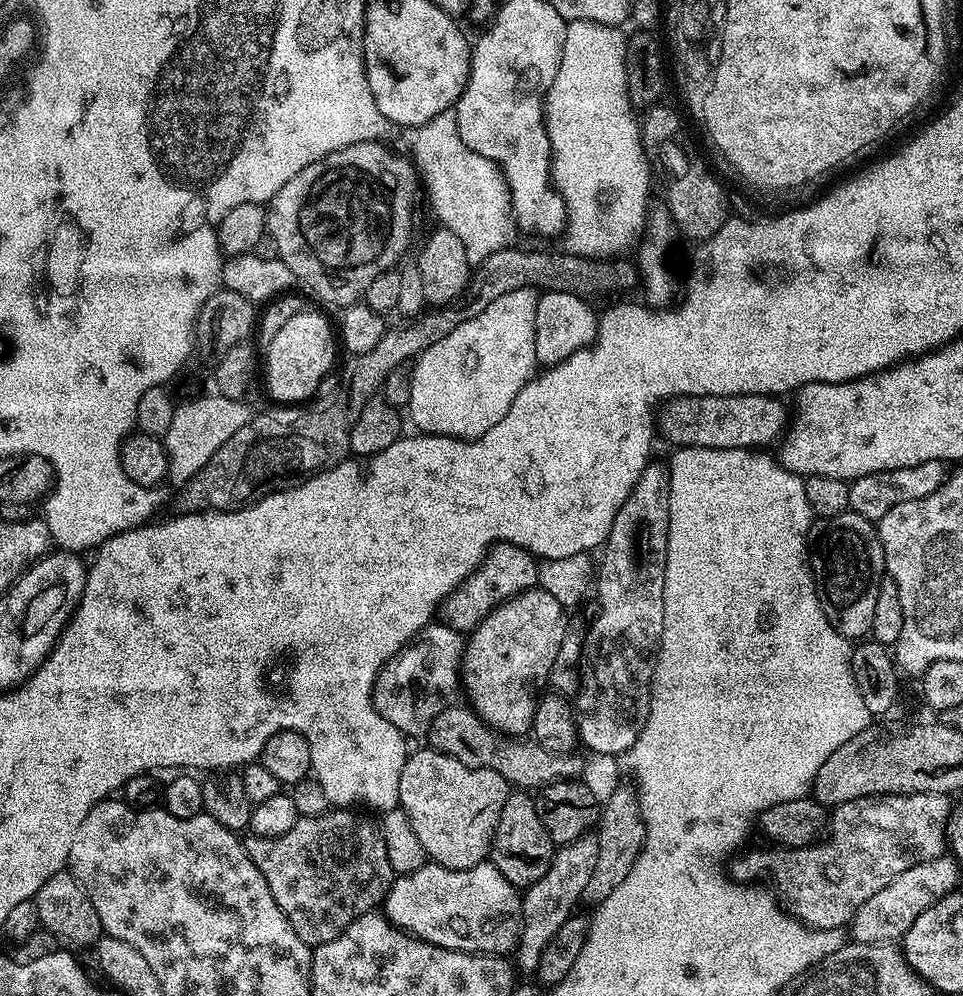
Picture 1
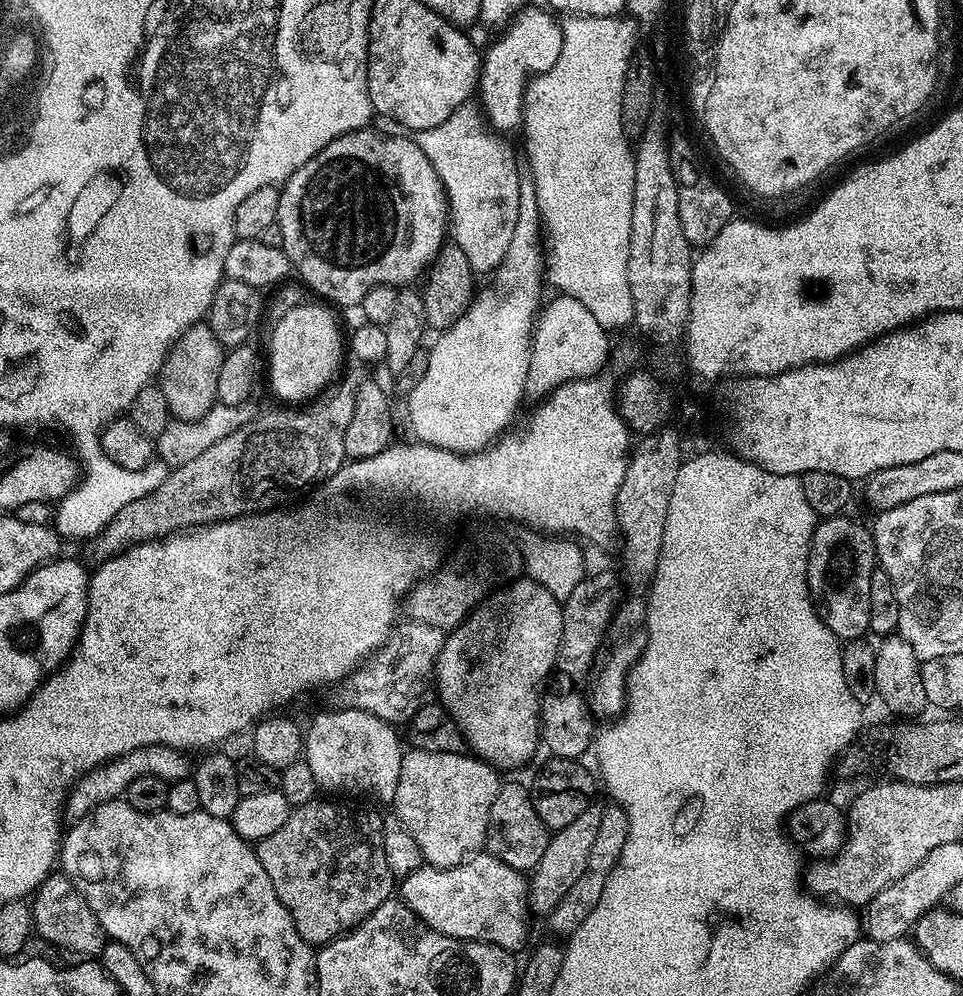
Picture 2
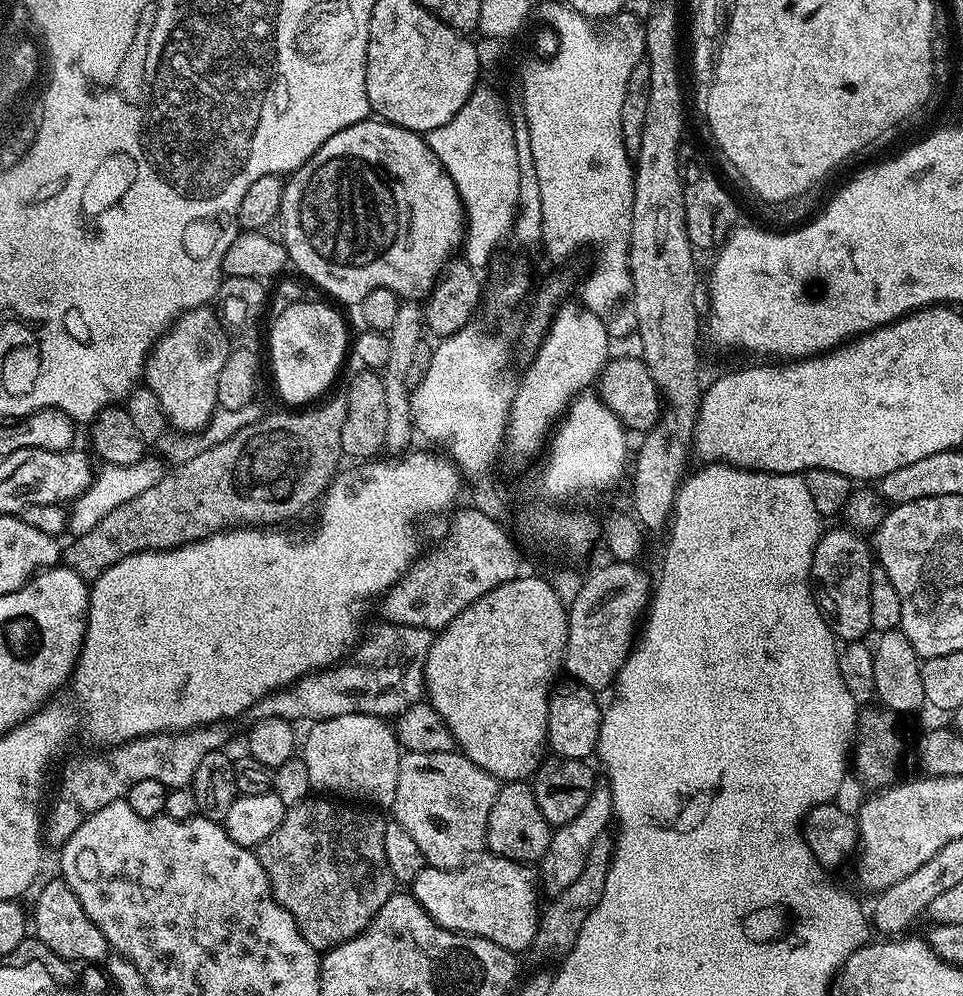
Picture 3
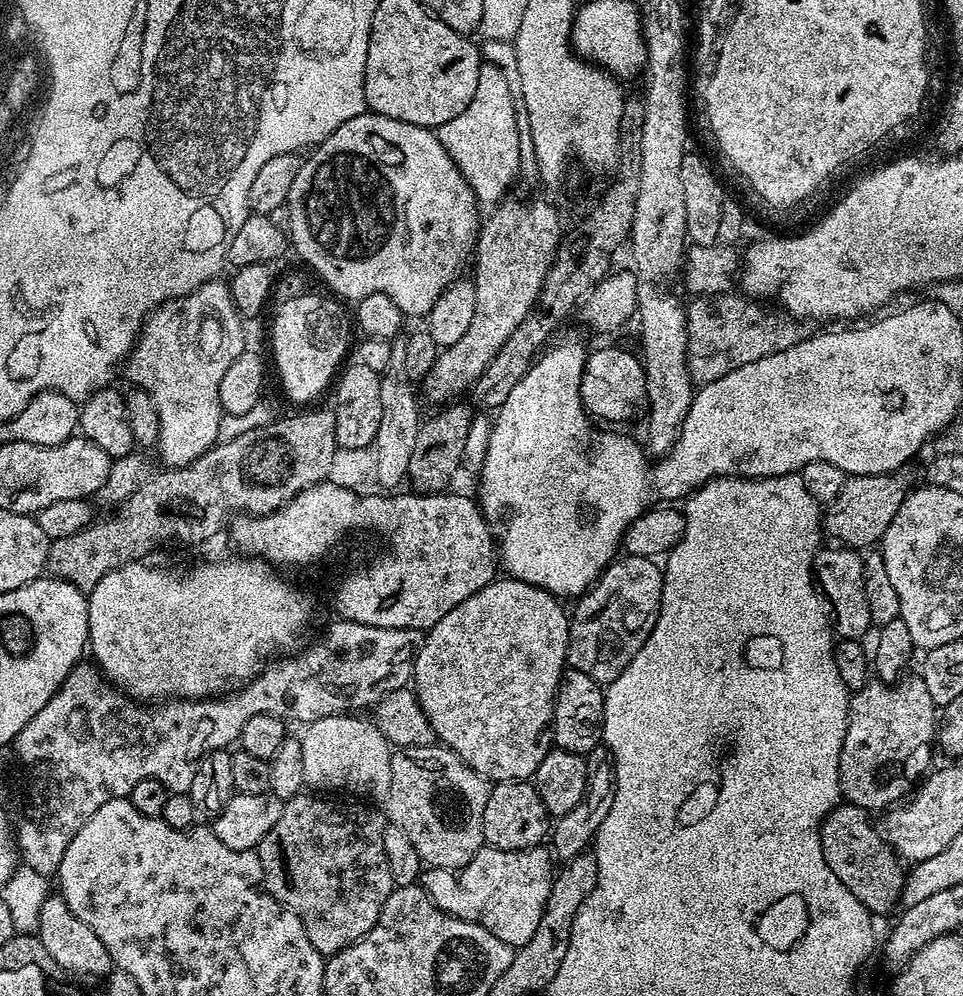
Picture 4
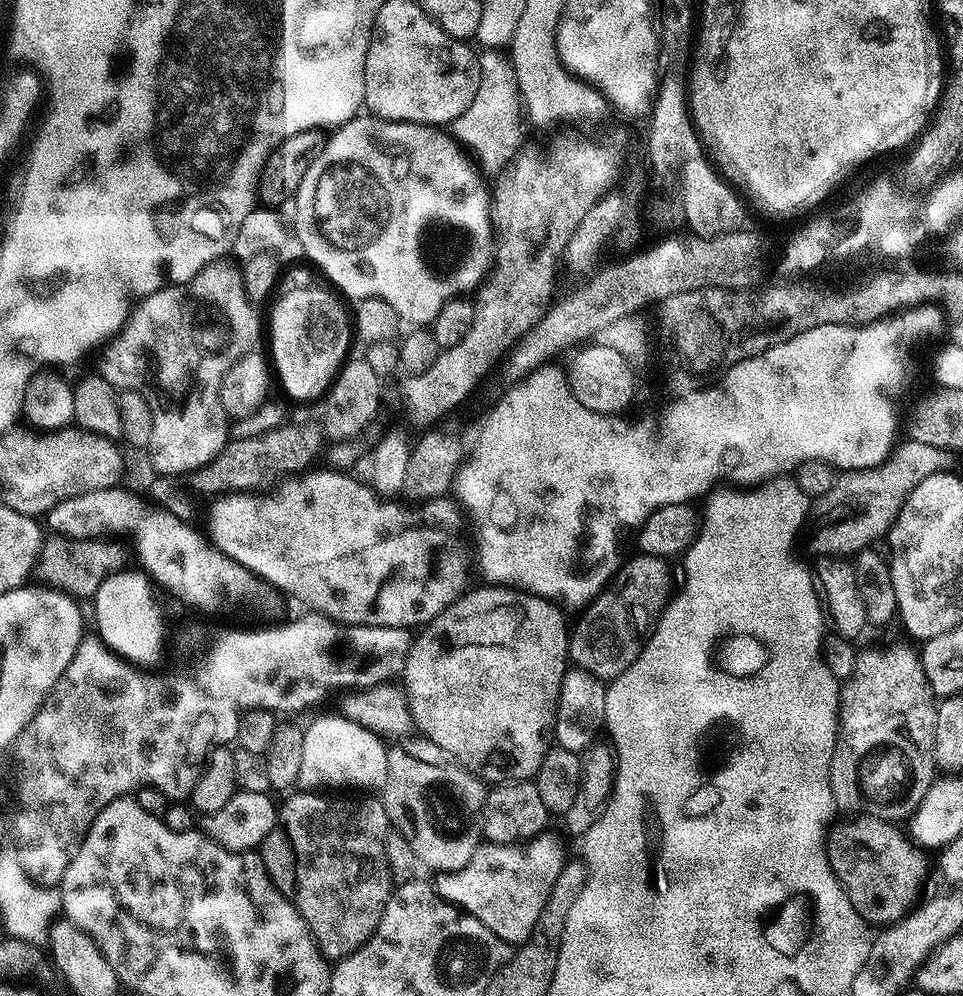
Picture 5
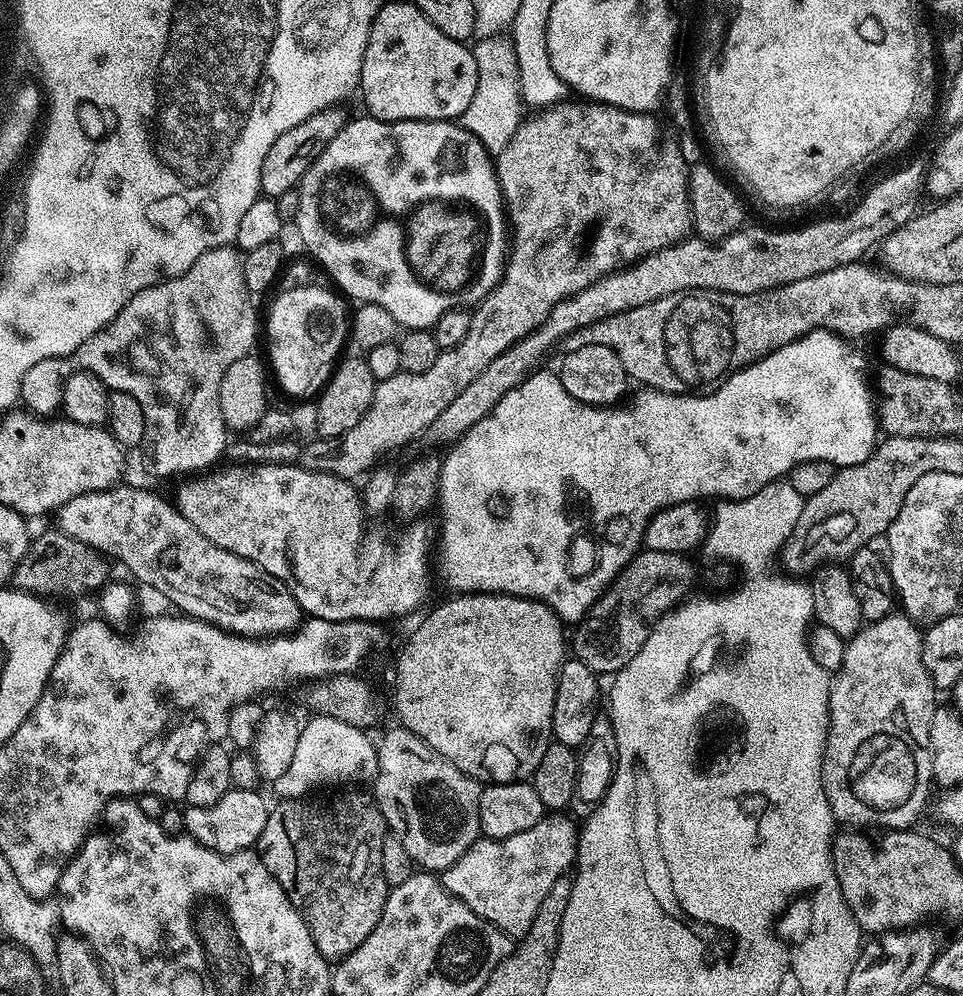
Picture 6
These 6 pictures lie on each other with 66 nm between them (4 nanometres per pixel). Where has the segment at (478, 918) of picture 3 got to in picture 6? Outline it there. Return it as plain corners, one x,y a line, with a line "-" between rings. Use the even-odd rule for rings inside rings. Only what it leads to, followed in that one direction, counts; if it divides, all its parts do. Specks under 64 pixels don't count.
548,814
539,820
530,830
522,830
522,834
514,834
505,840
490,840
477,838
472,845
454,863
442,872
444,889
456,896
474,914
483,920
501,928
507,936
519,938
530,930
534,918
538,914
538,906
546,899
546,894
554,886
554,882
565,879
576,862
576,845
578,843
578,824
567,820
564,814

